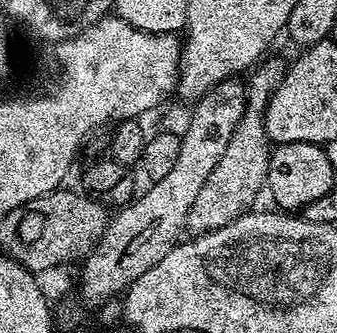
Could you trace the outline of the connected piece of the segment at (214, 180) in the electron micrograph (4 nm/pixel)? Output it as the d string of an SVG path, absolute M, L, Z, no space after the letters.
M268 55L247 74L244 114L233 134L229 145L221 155L219 163L210 171L209 178L203 183L201 191L195 196L190 207L187 228L193 234L213 233L227 225L236 225L253 208L256 196L265 192L270 154L270 138L266 128L268 103L272 92L282 83L286 61L280 57Z

